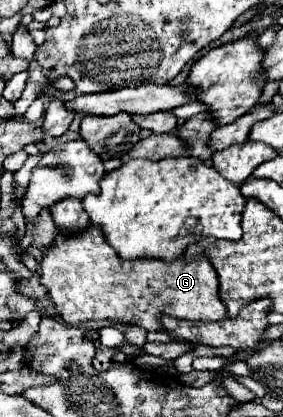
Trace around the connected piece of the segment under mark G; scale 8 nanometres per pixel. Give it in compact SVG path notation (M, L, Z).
M88 225L86 229L76 231L76 233L64 233L64 231L58 229L54 241L44 249L44 257L42 257L42 263L40 263L40 283L44 287L48 287L50 299L54 301L54 307L56 307L56 313L68 325L78 325L80 321L90 321L90 319L96 319L96 321L108 319L108 321L114 321L114 323L134 323L134 325L144 327L146 331L160 331L162 329L162 325L160 325L162 315L170 315L170 317L176 317L176 319L190 319L190 321L220 321L220 319L226 317L226 307L220 303L220 297L218 297L218 275L210 267L208 259L186 261L184 257L178 257L174 261L164 261L164 259L132 259L132 261L126 261L126 259L120 259L116 255L116 251L112 251L112 247L108 247L108 241L106 241L106 237L104 237L104 233L98 225Z

